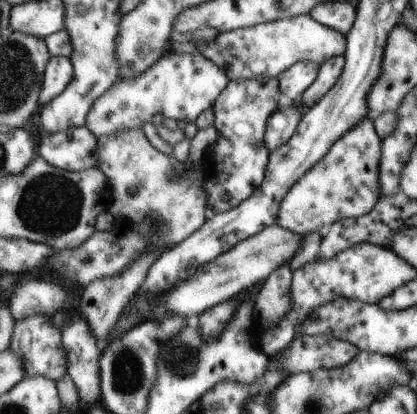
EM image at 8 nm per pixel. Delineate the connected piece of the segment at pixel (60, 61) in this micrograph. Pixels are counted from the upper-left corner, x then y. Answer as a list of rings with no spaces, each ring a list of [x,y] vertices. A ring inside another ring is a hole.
[[[53,56],[44,77],[44,91],[41,95],[41,107],[54,103],[74,83],[76,71],[70,57]]]

